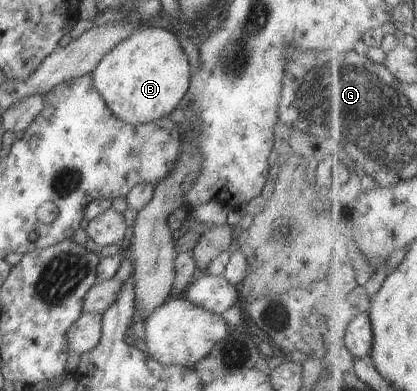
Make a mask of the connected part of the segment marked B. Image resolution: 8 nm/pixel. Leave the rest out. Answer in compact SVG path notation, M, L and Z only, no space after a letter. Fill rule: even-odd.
M141 27L103 55L90 77L111 115L135 125L167 117L187 93L191 70L175 34L167 29Z

